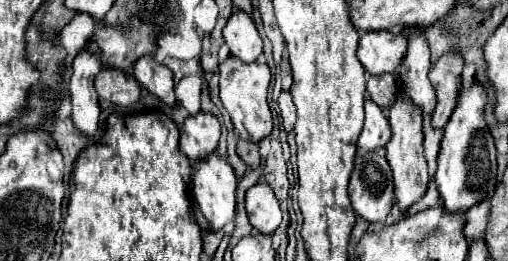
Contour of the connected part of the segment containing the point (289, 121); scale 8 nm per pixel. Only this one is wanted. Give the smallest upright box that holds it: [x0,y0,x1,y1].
[277,91,297,131]

